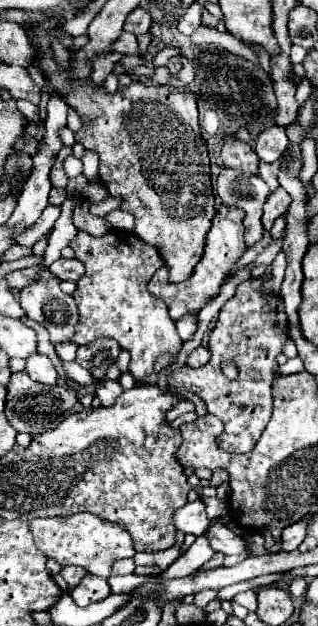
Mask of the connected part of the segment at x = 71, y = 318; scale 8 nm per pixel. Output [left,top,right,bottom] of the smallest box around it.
[20,278,80,344]

